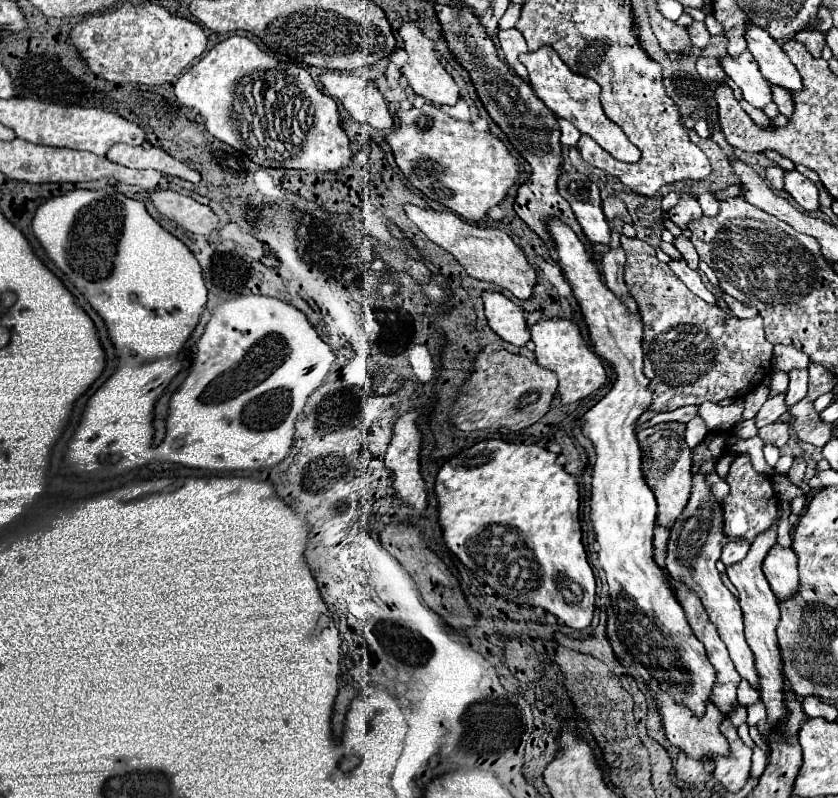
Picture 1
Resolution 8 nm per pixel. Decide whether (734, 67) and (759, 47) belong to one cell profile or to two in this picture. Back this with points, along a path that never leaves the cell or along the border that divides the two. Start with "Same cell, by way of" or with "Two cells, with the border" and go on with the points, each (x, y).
Two cells, with the border (747, 49), (750, 51), (751, 57), (754, 57), (754, 60), (758, 63), (763, 77), (766, 77), (767, 81), (771, 82), (771, 85)

